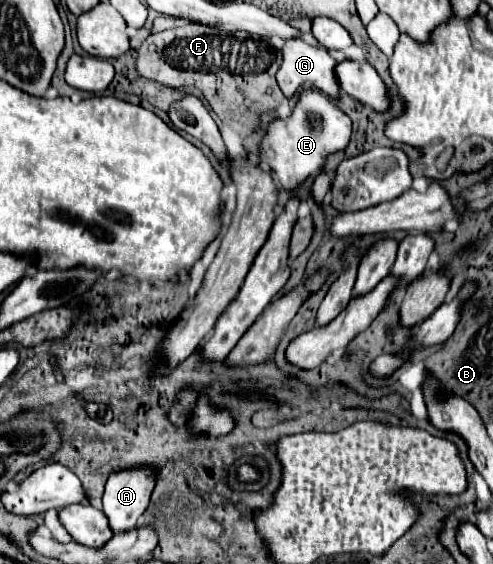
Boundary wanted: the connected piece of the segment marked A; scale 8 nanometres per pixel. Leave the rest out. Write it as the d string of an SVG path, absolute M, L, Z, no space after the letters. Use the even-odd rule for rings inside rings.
M144 464L142 468L124 468L110 474L102 502L114 532L126 532L136 526L136 520L148 508L154 486L156 472Z

